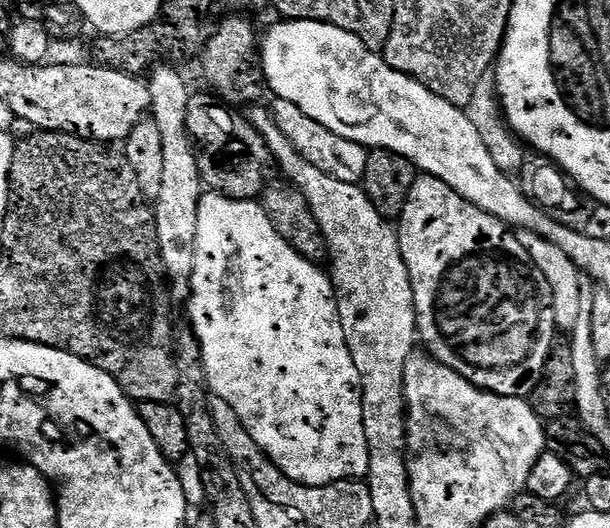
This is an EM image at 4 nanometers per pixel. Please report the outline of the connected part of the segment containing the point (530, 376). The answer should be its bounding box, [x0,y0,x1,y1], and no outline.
[398,173,558,387]

